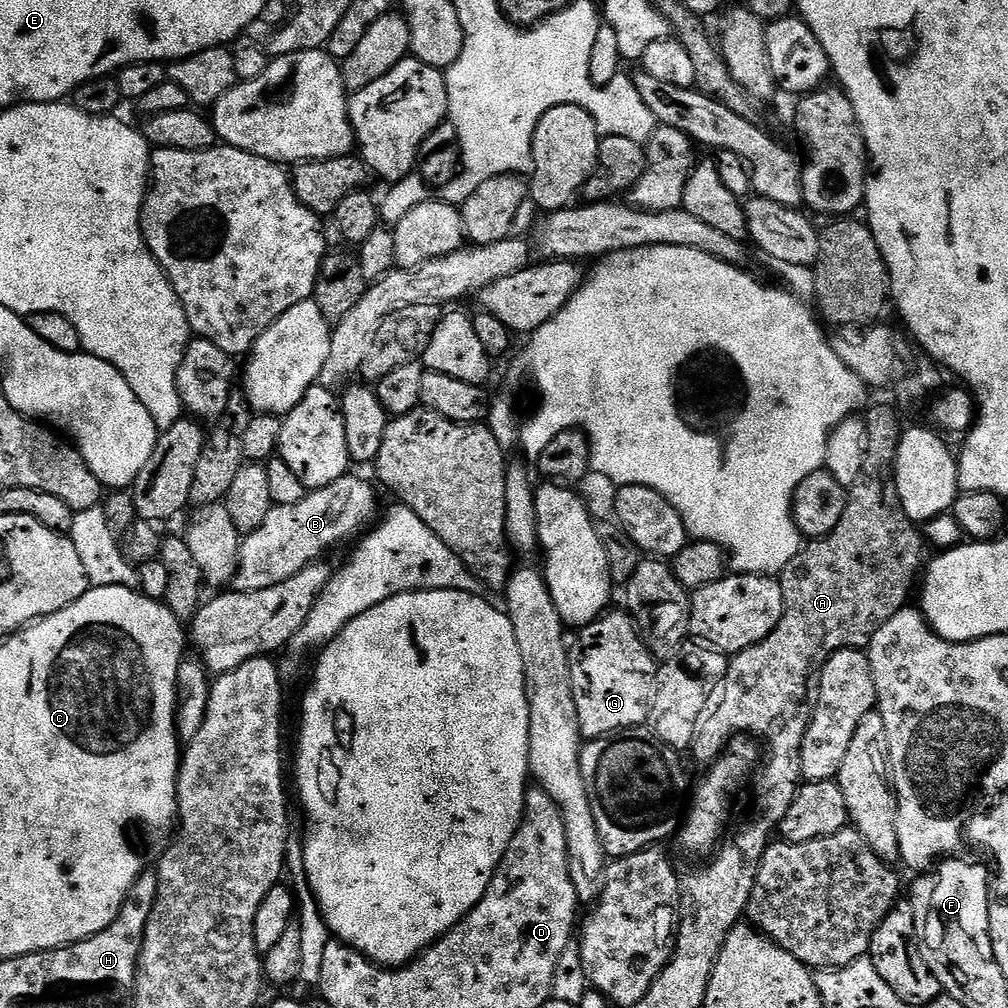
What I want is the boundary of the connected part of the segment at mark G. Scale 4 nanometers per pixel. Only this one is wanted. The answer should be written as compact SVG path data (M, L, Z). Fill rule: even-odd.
M609 610L575 633L568 661L578 706L578 726L585 741L636 730L650 720L652 691L656 688L658 661L636 628L627 611Z

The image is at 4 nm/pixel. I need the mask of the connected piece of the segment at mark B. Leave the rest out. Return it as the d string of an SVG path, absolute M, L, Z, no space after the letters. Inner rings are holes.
M355 474L338 478L338 482L325 488L309 491L305 500L294 506L273 506L260 529L243 537L240 567L236 570L234 581L235 591L257 592L278 586L286 582L286 578L294 578L298 570L327 557L324 555L331 548L347 540L355 541L365 530L371 529L377 519L375 516L376 492L362 477Z

